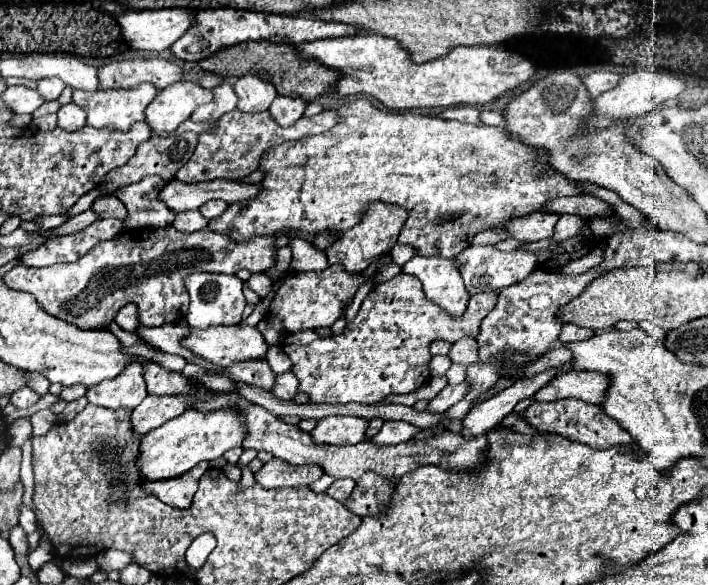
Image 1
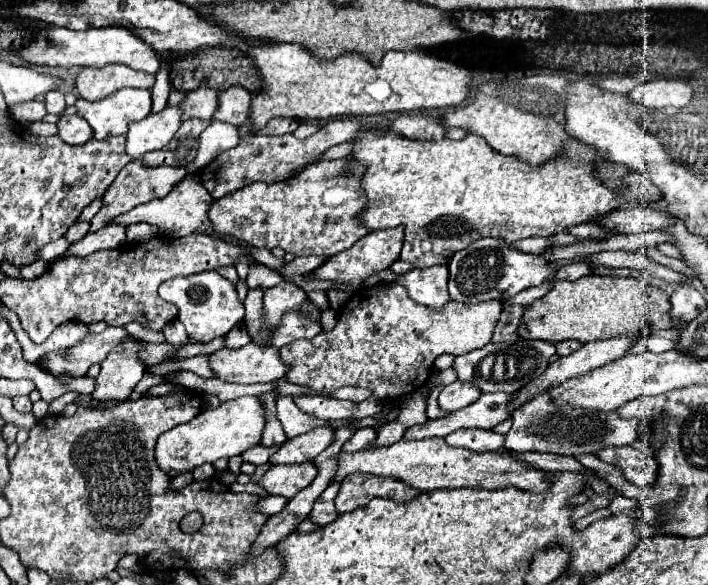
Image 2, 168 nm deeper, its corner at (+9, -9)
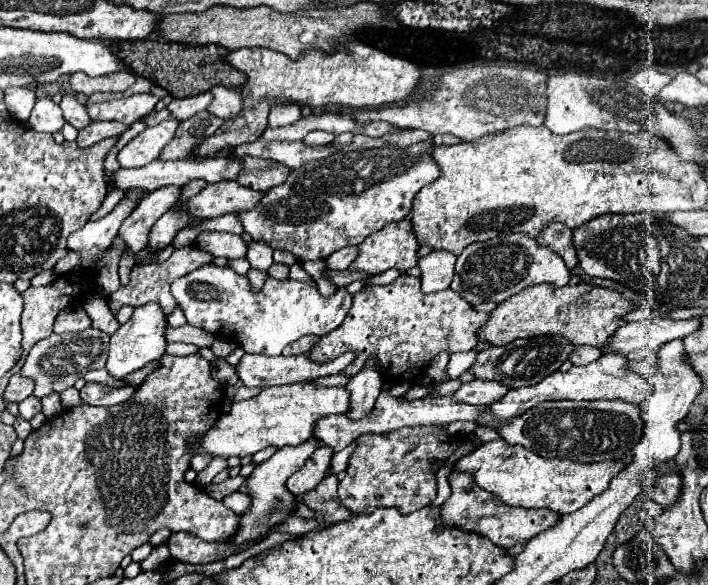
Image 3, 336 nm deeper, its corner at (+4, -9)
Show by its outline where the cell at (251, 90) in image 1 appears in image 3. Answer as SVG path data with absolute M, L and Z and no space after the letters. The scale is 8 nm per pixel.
M214 87L212 89L212 103L208 105L208 111L222 119L234 119L242 111L242 95L238 89L228 87Z

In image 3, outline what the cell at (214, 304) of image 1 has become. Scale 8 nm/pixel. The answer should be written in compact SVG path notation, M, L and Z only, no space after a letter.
M214 263L172 281L170 293L192 327L200 327L220 339L232 339L240 343L246 353L262 355L280 355L288 343L304 335L322 337L340 327L350 311L350 295L344 287L332 297L322 297L316 285L268 277L262 291L252 293L248 277L238 275L230 267L216 267Z

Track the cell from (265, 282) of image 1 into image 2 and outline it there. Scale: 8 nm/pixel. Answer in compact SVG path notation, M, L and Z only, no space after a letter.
M253 265L249 269L249 275L247 275L247 285L249 289L255 289L255 287L261 287L261 289L267 289L267 287L273 287L277 283L281 283L283 277L273 271L273 269L267 269L263 265Z

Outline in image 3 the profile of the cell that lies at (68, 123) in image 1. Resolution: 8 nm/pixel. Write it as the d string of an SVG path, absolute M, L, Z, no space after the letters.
M92 121L88 127L80 129L78 131L78 139L76 143L80 147L90 147L106 137L118 137L126 131L128 127L124 127L122 123L110 123L110 121L104 121L104 123L98 123L98 121Z

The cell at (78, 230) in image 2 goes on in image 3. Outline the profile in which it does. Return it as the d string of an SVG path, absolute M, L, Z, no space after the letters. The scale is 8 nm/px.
M118 188L108 192L101 207L91 216L90 219L96 221L102 217L105 217L114 209L114 207L120 202L123 196L124 191Z

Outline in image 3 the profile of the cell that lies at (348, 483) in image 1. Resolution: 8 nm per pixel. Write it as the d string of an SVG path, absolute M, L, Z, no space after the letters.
M328 475L320 483L320 487L316 487L316 491L308 491L308 495L302 495L302 501L314 511L314 519L318 523L338 523L352 517L352 513L346 507L342 507L336 489L338 477Z

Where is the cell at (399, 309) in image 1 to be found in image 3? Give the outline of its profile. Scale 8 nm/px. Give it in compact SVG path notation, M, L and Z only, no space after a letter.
M402 273L390 285L364 285L354 295L354 305L342 325L324 337L308 351L312 361L330 361L342 353L356 353L356 359L342 371L346 377L354 377L364 369L366 361L376 357L378 373L386 373L386 381L414 383L428 363L442 351L458 353L472 351L478 343L480 327L490 319L490 313L476 311L468 301L456 295L452 289L424 295L420 291L420 279Z

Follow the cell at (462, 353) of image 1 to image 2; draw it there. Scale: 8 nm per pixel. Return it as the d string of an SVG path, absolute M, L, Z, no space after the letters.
M517 339L515 343L489 343L477 351L455 357L453 369L457 371L459 381L471 381L483 393L495 393L495 391L513 393L523 385L527 385L531 379L535 379L535 375L541 375L547 369L549 357L553 353L555 345L549 341Z

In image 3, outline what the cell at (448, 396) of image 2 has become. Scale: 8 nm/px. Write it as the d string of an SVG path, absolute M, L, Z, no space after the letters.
M472 379L472 381L464 383L456 393L452 393L452 397L458 403L484 405L484 403L492 403L494 399L500 399L500 395L504 395L504 391L508 391L508 389L502 383Z

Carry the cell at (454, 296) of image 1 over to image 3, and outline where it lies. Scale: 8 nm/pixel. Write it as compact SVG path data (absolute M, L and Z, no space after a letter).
M432 251L422 257L418 261L418 267L422 271L422 293L436 293L448 289L454 277L454 265L456 257L448 251Z

